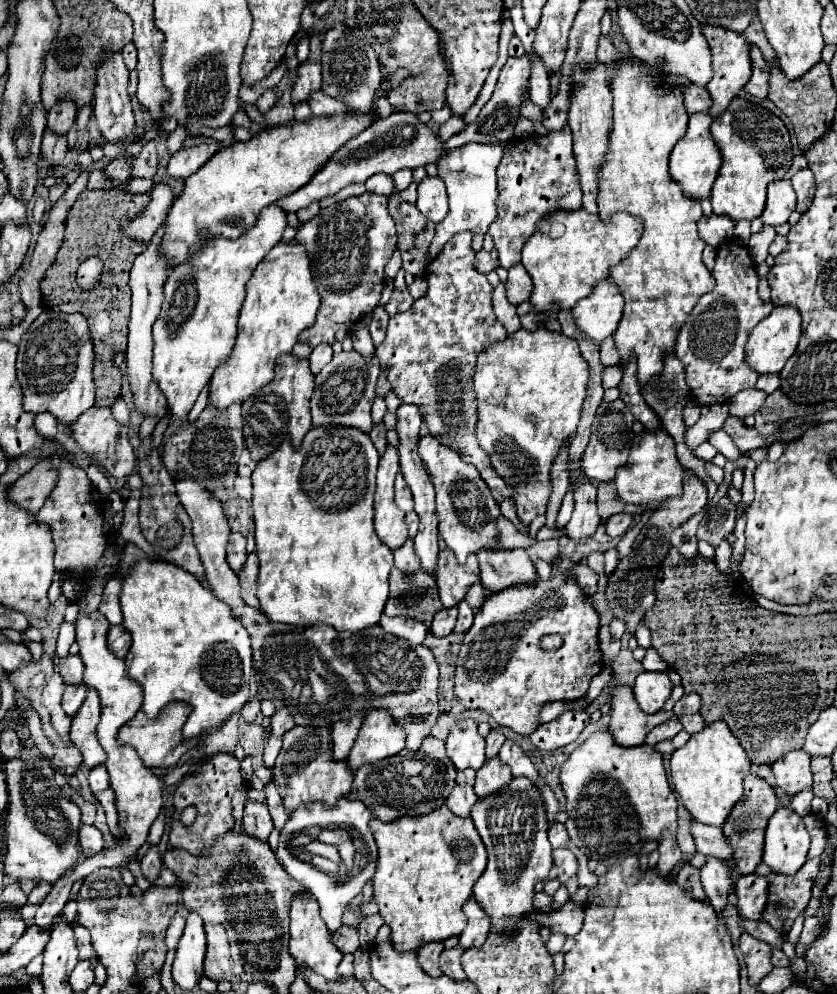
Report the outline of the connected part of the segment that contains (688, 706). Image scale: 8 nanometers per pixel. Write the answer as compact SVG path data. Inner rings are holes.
M684 694L672 708L672 712L676 716L684 716L684 714L696 714L700 708L700 696L696 694Z

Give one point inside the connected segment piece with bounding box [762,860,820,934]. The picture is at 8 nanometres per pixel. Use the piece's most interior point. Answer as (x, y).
(788, 895)

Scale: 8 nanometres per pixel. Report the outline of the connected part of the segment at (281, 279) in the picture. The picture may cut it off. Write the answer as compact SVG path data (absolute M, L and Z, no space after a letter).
M294 240L274 246L258 264L246 284L246 300L238 316L238 336L226 364L222 364L210 380L210 406L226 410L234 402L244 402L274 378L276 358L290 354L298 334L310 328L320 306L318 290L312 282L310 260L304 248Z

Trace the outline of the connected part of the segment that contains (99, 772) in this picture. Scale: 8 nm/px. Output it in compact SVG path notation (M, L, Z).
M104 766L92 768L92 770L90 770L90 776L88 776L88 784L90 784L90 788L92 788L94 794L96 794L96 792L102 792L102 790L106 790L106 788L110 788L106 768L104 768Z

